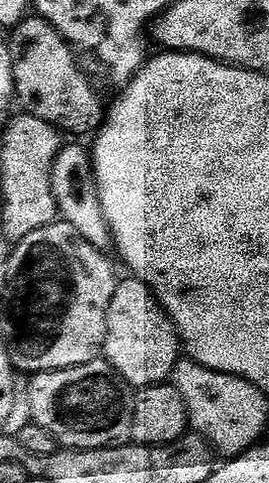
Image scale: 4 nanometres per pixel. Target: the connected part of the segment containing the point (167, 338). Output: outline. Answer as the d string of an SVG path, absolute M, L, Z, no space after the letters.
M135 276L117 281L114 300L106 316L106 340L102 351L106 361L133 388L167 383L182 357L182 343L176 326L160 307L152 289Z

